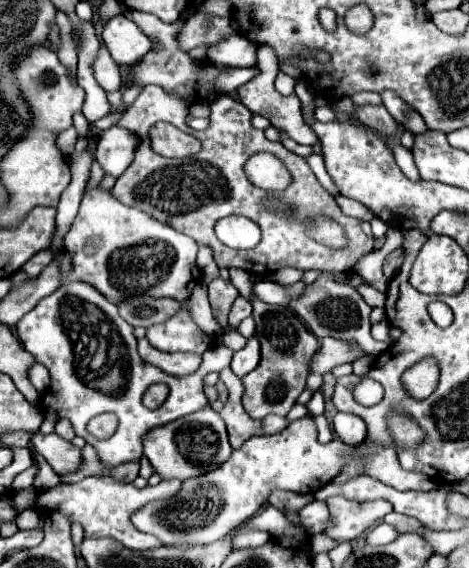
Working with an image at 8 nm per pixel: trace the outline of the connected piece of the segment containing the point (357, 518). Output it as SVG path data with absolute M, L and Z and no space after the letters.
M329 498L327 506L335 520L335 528L329 536L339 542L359 538L373 524L371 520L381 520L393 511L392 504L386 500L359 503L345 498Z

